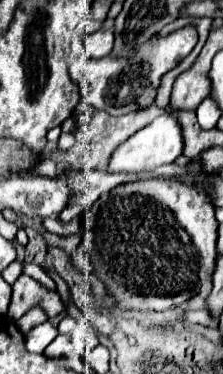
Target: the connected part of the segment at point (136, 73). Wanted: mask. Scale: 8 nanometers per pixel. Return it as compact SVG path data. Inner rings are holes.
M188 24L180 30L170 32L166 38L154 38L148 44L144 44L134 56L128 58L92 58L80 42L74 42L66 62L68 62L68 72L74 82L78 82L82 100L90 104L94 110L104 110L112 116L122 116L126 112L134 112L140 108L146 108L154 102L156 88L160 84L162 74L172 70L178 62L182 62L192 48L198 42L198 32L194 24Z

